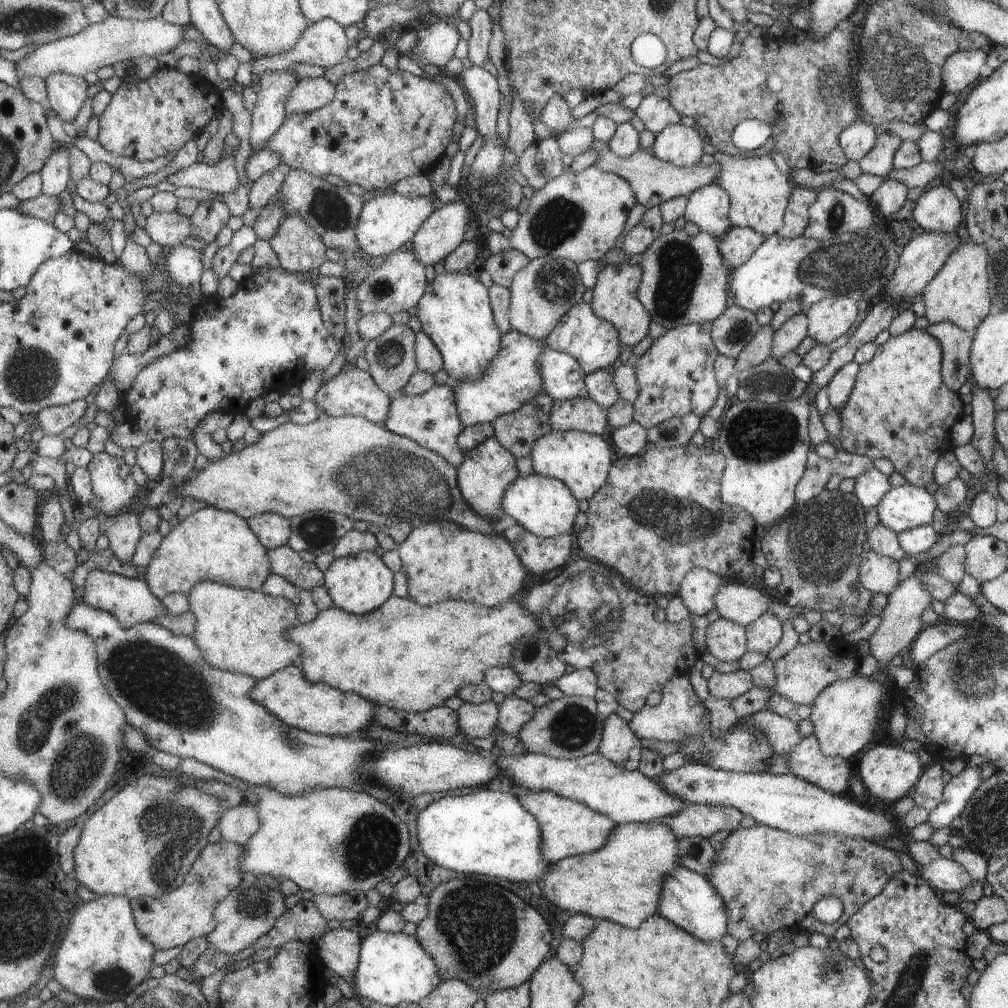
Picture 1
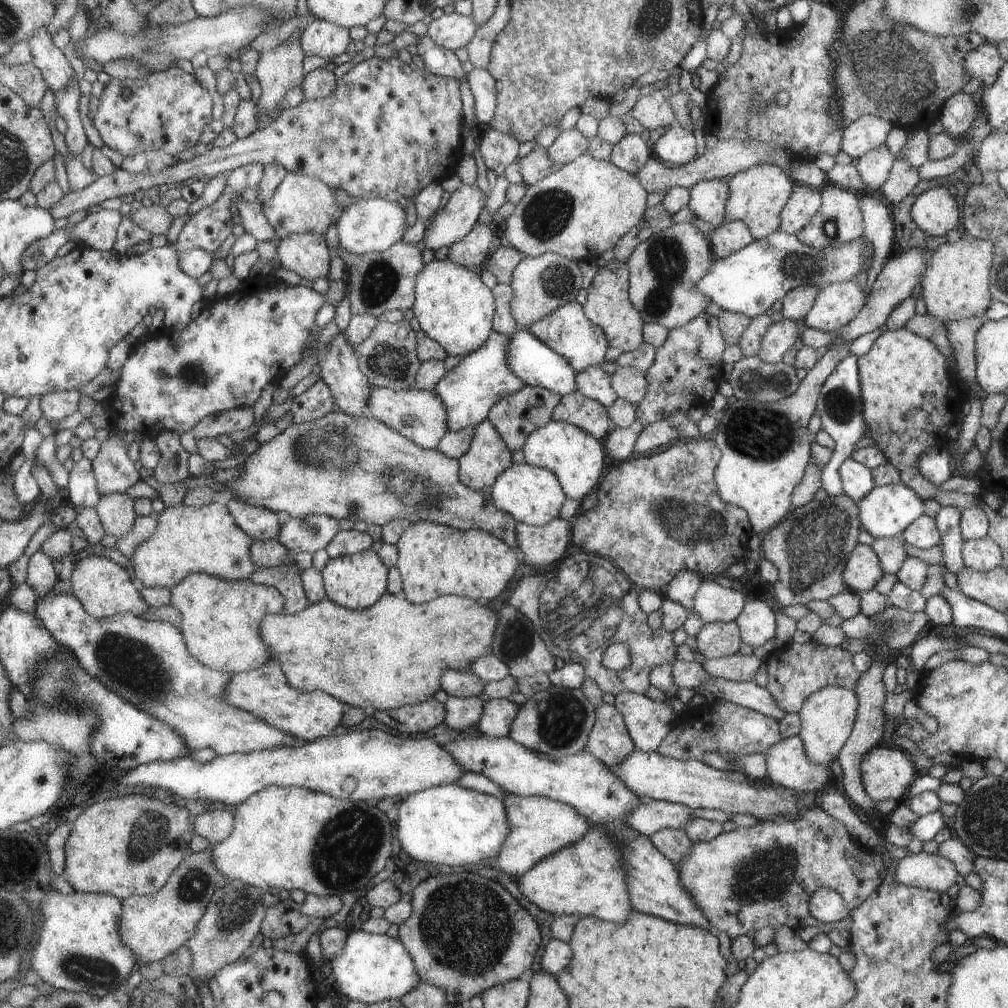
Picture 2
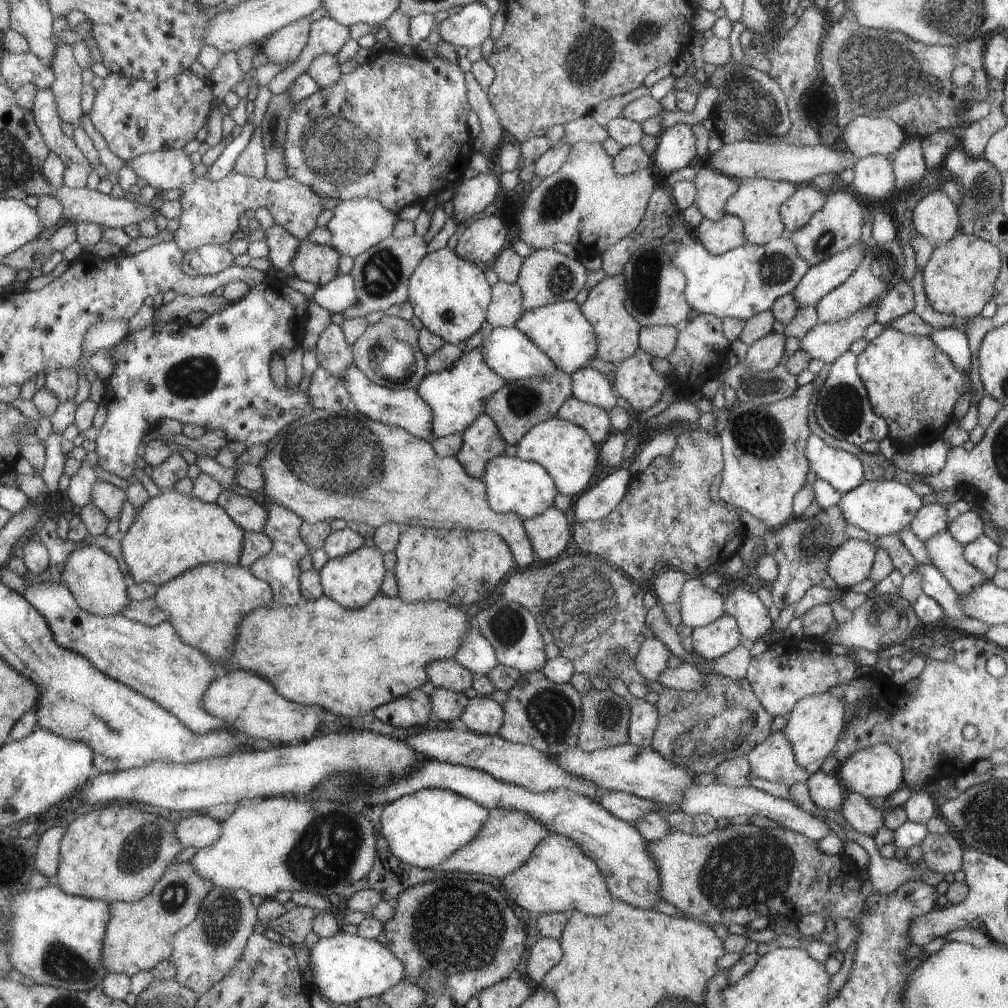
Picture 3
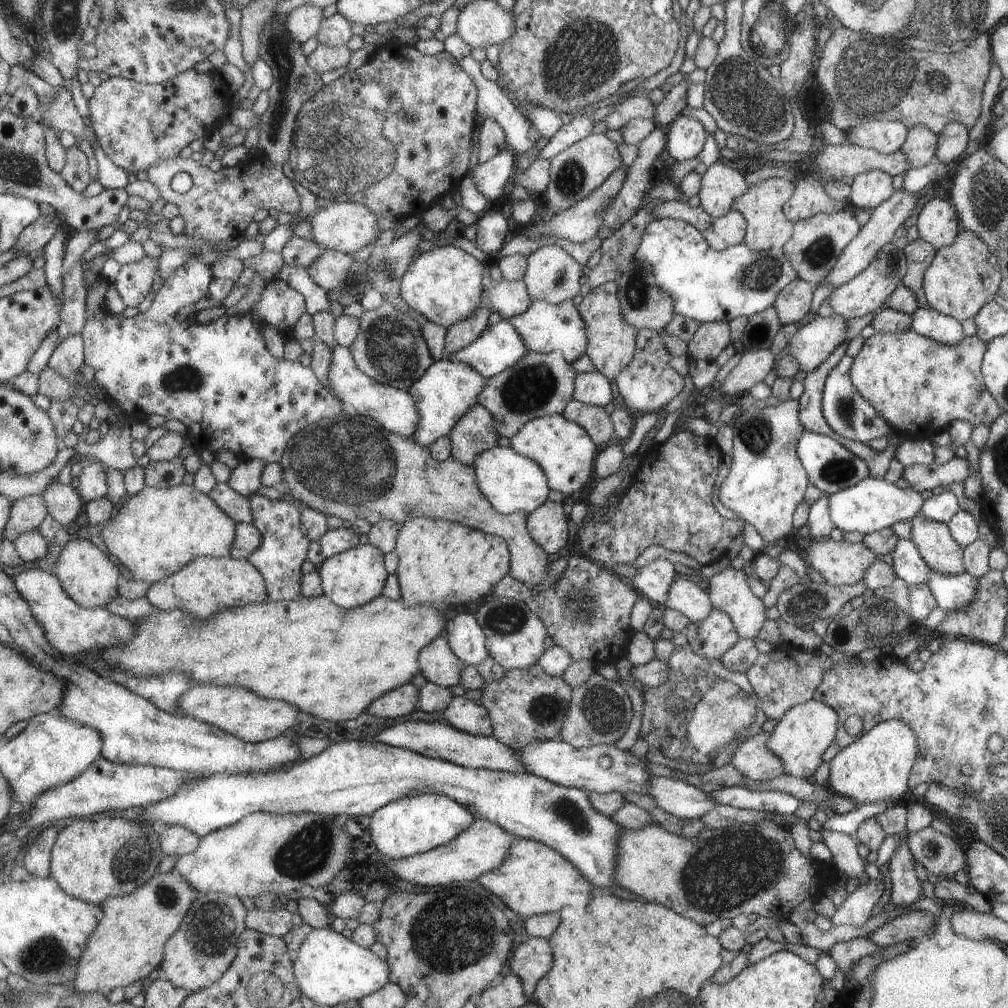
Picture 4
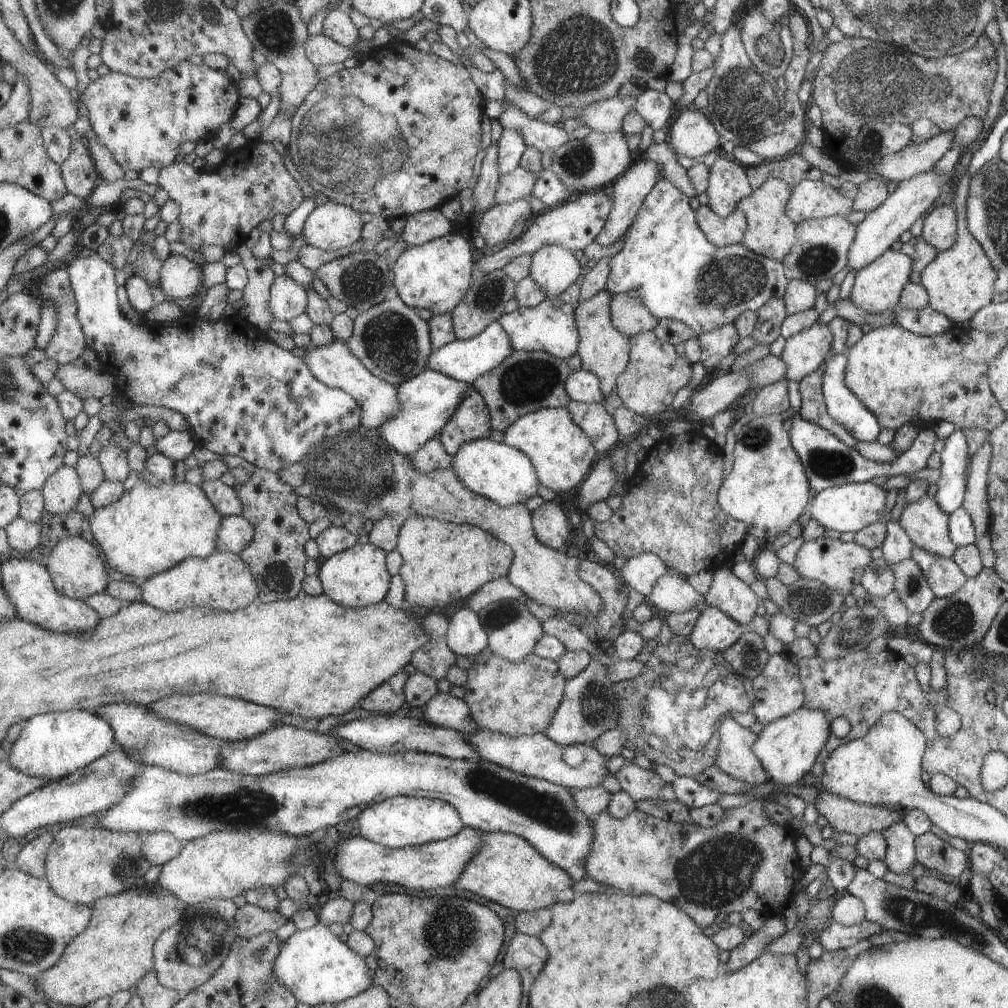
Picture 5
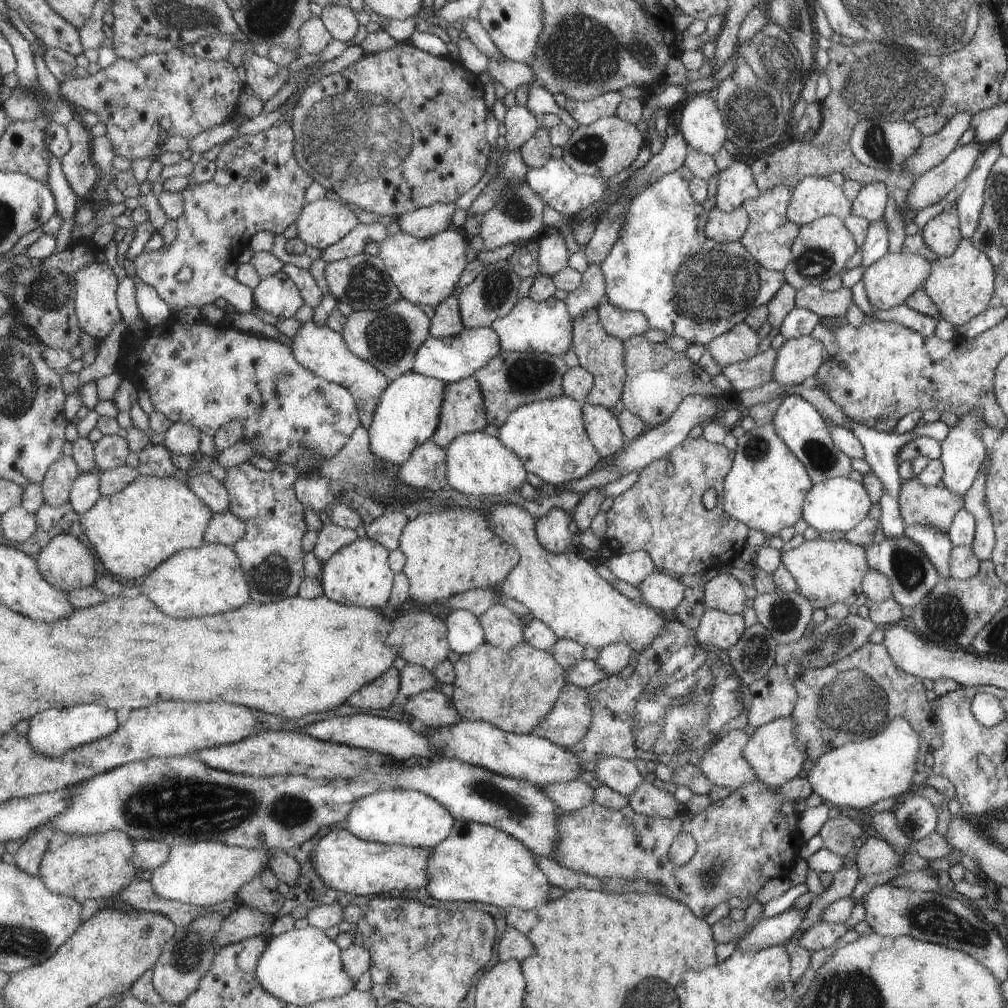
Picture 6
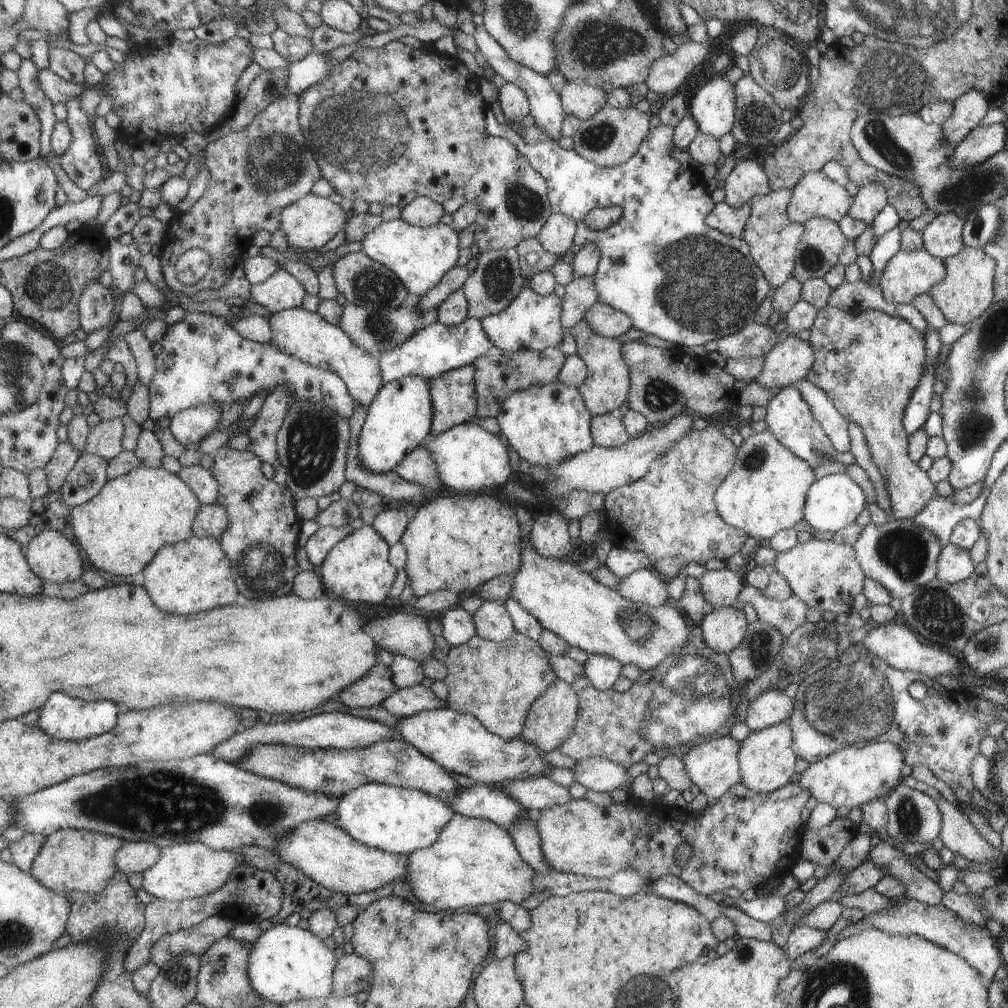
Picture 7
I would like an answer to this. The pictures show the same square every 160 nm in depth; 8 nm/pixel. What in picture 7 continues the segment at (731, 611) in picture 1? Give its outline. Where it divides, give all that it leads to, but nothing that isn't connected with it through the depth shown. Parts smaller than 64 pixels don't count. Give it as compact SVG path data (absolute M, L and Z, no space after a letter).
M644 568L620 579L616 591L634 603L658 607L669 596L665 583L661 584L661 580L651 570Z

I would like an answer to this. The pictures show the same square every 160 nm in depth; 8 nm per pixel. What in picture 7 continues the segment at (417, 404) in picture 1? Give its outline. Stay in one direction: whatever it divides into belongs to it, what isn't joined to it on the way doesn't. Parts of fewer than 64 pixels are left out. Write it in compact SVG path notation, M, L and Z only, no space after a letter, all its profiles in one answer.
M297 307L270 314L269 318L274 332L271 343L299 360L336 373L347 385L349 396L357 405L365 410L370 406L376 392L383 386L377 356L354 345L348 333L343 332L338 325L326 321L319 312L312 313Z

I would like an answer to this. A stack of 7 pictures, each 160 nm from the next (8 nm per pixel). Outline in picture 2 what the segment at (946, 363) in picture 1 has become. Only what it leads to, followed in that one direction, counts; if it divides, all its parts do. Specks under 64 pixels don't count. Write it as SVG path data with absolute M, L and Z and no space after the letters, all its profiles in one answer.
M927 313L923 316L914 314L904 324L903 328L907 329L909 332L915 333L917 336L932 341L932 343L939 349L940 353L947 360L950 360L953 348L949 344L944 321L940 318L931 316Z

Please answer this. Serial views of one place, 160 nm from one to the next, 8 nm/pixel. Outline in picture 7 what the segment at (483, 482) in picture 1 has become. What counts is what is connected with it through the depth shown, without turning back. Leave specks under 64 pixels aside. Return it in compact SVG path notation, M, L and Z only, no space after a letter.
M465 365L429 380L432 399L431 434L437 436L475 416L475 369Z

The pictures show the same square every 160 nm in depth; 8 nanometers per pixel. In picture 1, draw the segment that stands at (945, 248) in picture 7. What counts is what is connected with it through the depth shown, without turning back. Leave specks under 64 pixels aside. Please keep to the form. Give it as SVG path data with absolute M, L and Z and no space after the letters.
M938 185L919 196L912 217L925 231L951 233L961 222L961 204L947 186Z

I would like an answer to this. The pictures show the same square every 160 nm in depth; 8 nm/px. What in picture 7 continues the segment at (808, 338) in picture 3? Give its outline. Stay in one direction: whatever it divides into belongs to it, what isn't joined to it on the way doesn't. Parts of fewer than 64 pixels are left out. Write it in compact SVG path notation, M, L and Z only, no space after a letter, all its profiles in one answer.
M787 335L763 358L761 372L755 381L770 389L780 389L805 378L814 363L815 352L809 341Z

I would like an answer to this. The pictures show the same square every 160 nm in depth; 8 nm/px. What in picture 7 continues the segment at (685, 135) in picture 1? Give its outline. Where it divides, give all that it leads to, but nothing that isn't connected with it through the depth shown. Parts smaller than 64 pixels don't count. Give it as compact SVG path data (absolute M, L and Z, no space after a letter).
M718 74L703 84L689 100L687 112L697 123L698 132L717 140L732 130L735 116L735 88L733 83Z

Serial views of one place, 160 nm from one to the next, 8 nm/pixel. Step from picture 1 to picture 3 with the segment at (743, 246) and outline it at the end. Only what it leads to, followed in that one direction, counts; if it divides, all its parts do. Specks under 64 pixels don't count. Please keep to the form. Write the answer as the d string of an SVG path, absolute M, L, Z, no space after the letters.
M727 214L716 221L703 219L693 230L693 234L713 255L723 254L747 242L743 221Z

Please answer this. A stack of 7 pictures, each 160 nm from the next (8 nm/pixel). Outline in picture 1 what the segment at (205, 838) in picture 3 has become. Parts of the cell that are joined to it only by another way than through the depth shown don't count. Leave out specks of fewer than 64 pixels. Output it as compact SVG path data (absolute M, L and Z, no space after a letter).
M237 805L224 812L217 828L221 838L244 845L261 828L260 814L257 806Z

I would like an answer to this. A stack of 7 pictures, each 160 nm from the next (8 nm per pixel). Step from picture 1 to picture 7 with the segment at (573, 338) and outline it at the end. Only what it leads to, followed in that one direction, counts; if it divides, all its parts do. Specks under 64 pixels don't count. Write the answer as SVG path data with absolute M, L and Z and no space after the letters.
M524 286L520 294L508 304L507 308L494 315L484 316L480 323L493 346L501 350L507 352L523 349L543 351L543 348L547 348L547 346L555 348L563 338L562 324L559 324L559 312L563 312L563 304L561 298L557 298L557 295L553 293L538 295L528 286Z

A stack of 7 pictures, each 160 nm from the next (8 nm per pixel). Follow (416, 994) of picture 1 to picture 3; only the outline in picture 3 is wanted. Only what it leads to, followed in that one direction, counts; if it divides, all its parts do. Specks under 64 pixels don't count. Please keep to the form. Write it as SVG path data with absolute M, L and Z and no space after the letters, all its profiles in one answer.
M341 930L330 937L320 937L309 954L308 977L319 990L322 998L332 1007L351 1004L365 997L379 997L388 988L395 987L405 978L405 968L401 960L376 939L350 935Z

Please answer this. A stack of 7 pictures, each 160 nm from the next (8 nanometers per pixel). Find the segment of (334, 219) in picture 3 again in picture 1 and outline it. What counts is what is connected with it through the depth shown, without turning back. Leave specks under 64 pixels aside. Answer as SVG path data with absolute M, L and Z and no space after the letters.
M400 193L379 194L364 201L362 211L356 222L356 241L361 251L365 252L368 256L387 256L387 254L397 251L398 248L410 240L416 231L419 230L424 224L424 220L432 214L433 211L439 207L439 202L432 201L431 194L426 196L408 197Z

